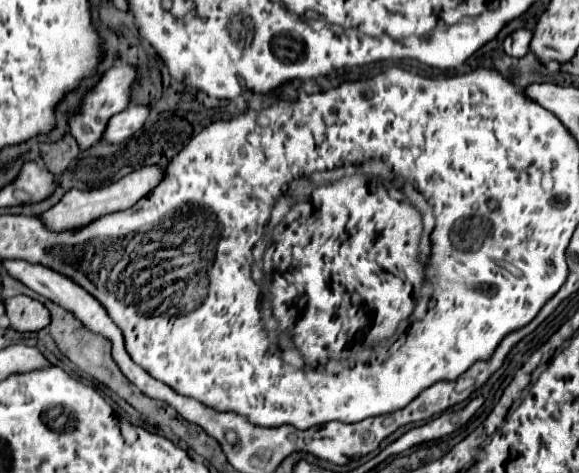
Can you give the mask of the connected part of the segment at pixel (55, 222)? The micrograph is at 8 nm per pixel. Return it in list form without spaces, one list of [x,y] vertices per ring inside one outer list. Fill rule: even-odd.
[[[153,165],[153,167],[143,167],[139,171],[133,171],[129,175],[125,175],[123,179],[119,179],[117,183],[109,185],[109,187],[101,187],[101,189],[91,189],[91,191],[79,191],[73,189],[69,191],[57,205],[53,205],[51,209],[43,211],[39,215],[39,219],[49,227],[49,231],[53,233],[61,233],[61,231],[75,231],[81,229],[89,223],[93,223],[95,219],[101,219],[103,215],[109,213],[117,213],[117,211],[125,211],[129,207],[133,207],[139,199],[143,199],[145,195],[149,195],[157,183],[161,183],[161,179],[165,179],[165,165]]]

